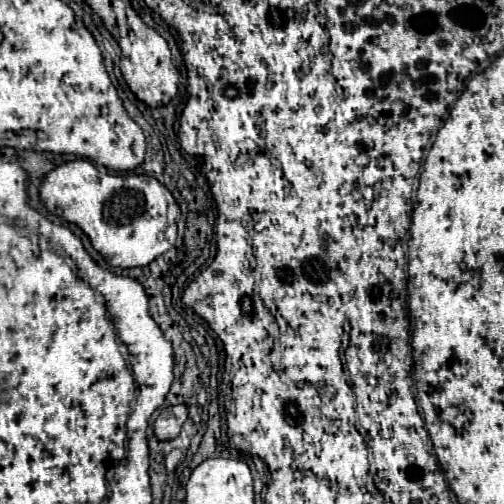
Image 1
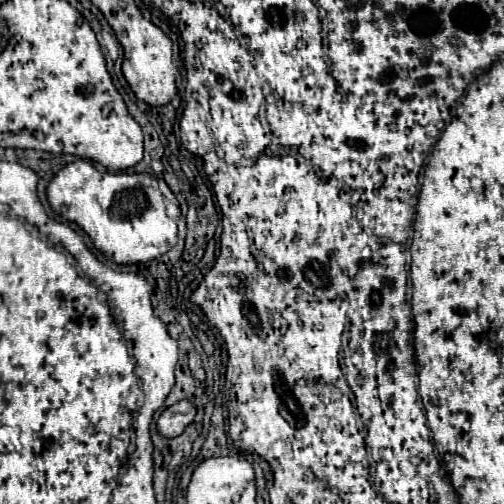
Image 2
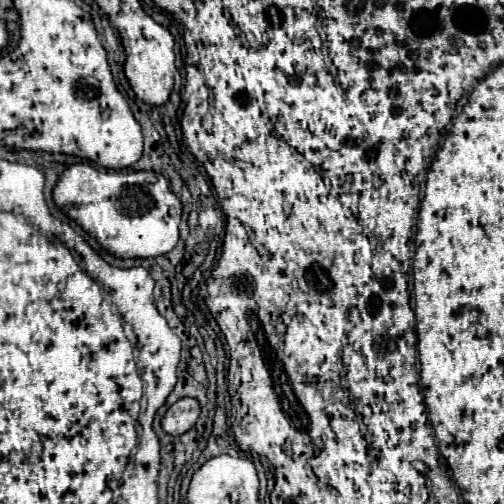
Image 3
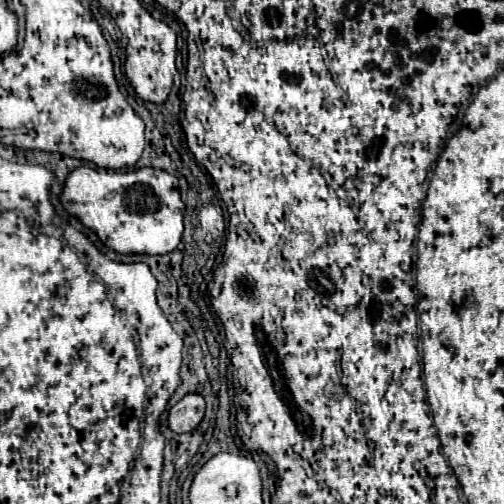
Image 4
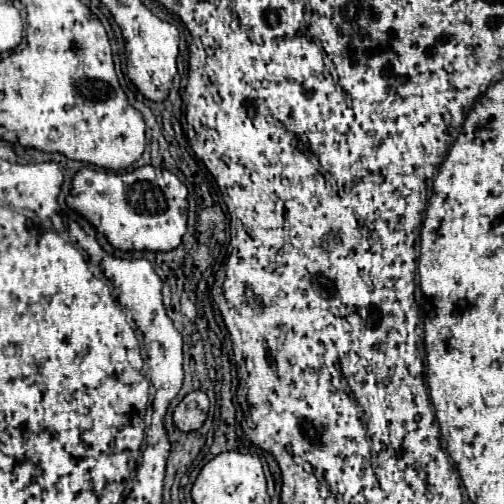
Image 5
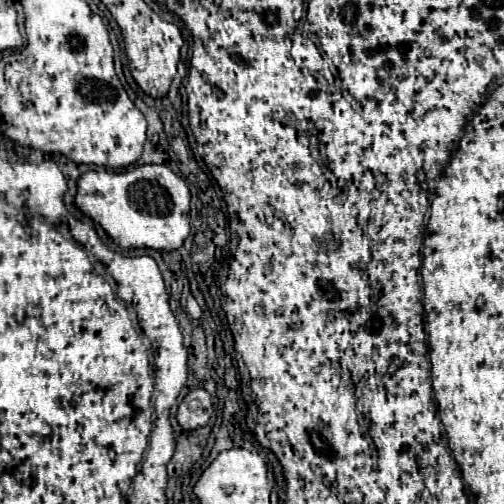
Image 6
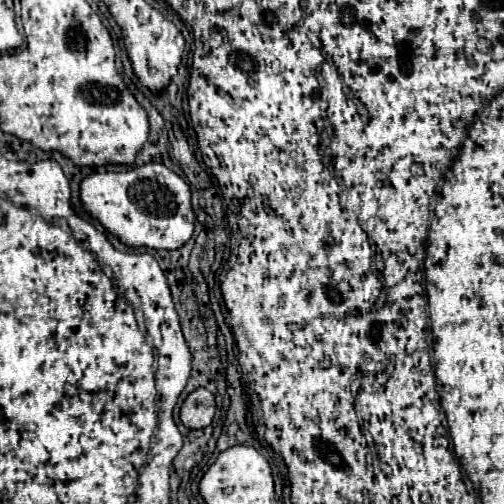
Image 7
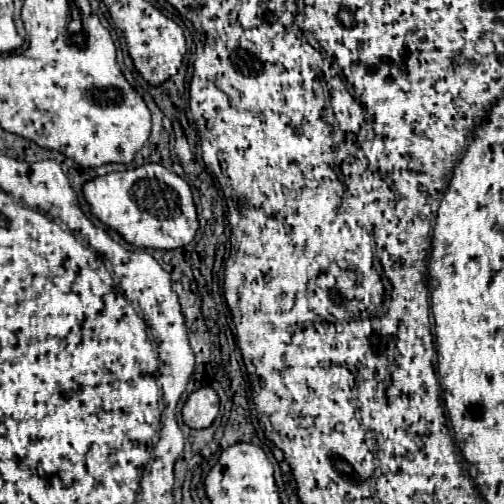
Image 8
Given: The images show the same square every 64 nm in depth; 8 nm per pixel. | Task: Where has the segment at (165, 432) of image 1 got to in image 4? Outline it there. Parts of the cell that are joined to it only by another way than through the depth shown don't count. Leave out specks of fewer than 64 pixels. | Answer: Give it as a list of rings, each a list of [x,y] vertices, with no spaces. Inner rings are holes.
[[[186,394],[170,410],[170,416],[168,416],[170,428],[178,434],[196,430],[198,424],[202,422],[202,418],[204,418],[204,408],[206,408],[206,402],[200,394]]]

